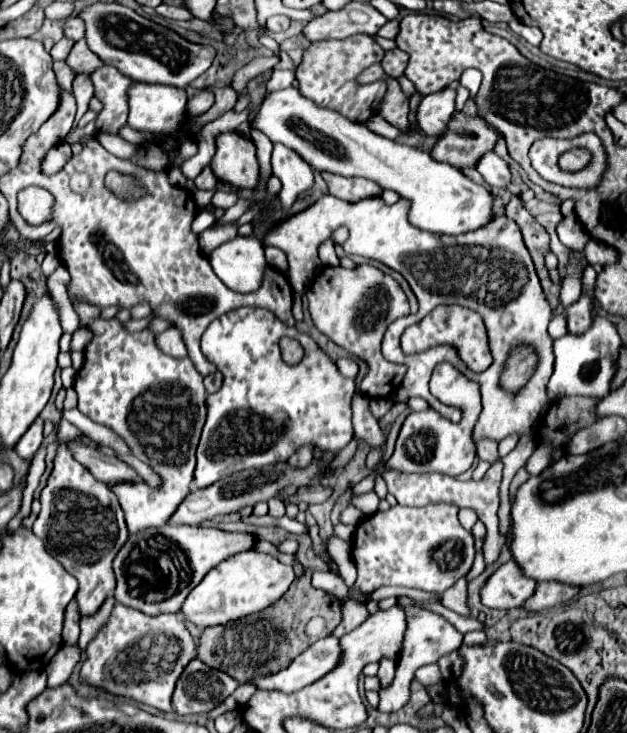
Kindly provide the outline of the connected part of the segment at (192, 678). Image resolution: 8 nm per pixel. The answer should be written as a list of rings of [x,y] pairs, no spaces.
[[[194,658],[176,682],[172,704],[180,716],[206,714],[236,688],[238,682],[234,678],[230,678],[222,670],[208,668],[202,660]]]

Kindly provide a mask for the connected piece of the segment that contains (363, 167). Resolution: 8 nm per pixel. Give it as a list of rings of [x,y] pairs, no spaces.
[[[296,86],[268,92],[250,126],[270,138],[272,144],[284,144],[298,152],[314,170],[334,172],[342,176],[364,176],[380,184],[384,190],[396,190],[412,202],[410,222],[422,230],[436,234],[462,234],[486,224],[484,216],[492,216],[492,194],[488,188],[472,182],[458,168],[436,162],[428,152],[382,138],[362,124],[350,122],[336,110],[320,108],[302,96]]]

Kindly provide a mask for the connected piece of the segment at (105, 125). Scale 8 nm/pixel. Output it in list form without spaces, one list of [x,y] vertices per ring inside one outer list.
[[[102,64],[90,74],[94,96],[104,104],[96,118],[96,132],[118,134],[128,124],[128,88],[132,80],[120,74],[110,64]]]

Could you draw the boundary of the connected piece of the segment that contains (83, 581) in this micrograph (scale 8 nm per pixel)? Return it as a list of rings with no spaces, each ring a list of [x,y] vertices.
[[[80,434],[74,440],[60,440],[58,452],[54,456],[54,468],[48,482],[40,494],[42,512],[38,514],[32,530],[46,544],[48,552],[78,580],[78,608],[80,614],[94,614],[100,604],[114,592],[116,578],[112,570],[112,560],[128,538],[128,528],[124,522],[124,510],[112,492],[112,488],[96,480],[88,468],[84,468],[72,454],[70,444],[84,444],[98,450],[100,444]]]

